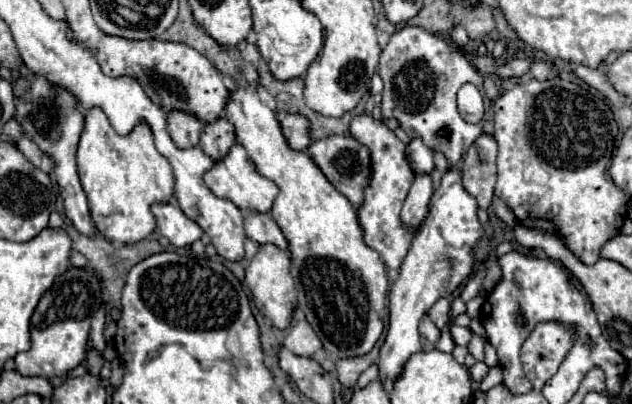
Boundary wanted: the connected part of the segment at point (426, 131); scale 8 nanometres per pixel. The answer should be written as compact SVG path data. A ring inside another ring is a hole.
M405 25L401 31L393 33L385 51L379 59L379 75L385 83L383 87L383 119L397 119L399 127L409 137L419 137L429 149L441 151L447 157L449 167L455 167L467 147L483 133L483 123L493 117L493 105L485 97L483 77L475 67L459 53L453 51L439 35L425 31L423 27ZM473 83L479 87L485 101L485 117L481 123L471 125L461 119L455 99L461 85ZM447 127L451 131L449 139L439 137L439 129Z

